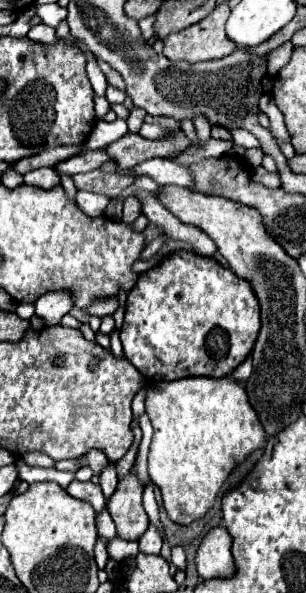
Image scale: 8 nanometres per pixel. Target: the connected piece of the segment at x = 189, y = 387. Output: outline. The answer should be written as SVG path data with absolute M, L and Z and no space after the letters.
M180 378L174 382L160 382L146 394L146 414L154 426L148 474L162 492L168 518L180 526L188 526L204 518L214 506L214 500L230 472L266 442L266 432L248 404L244 386L230 378Z

